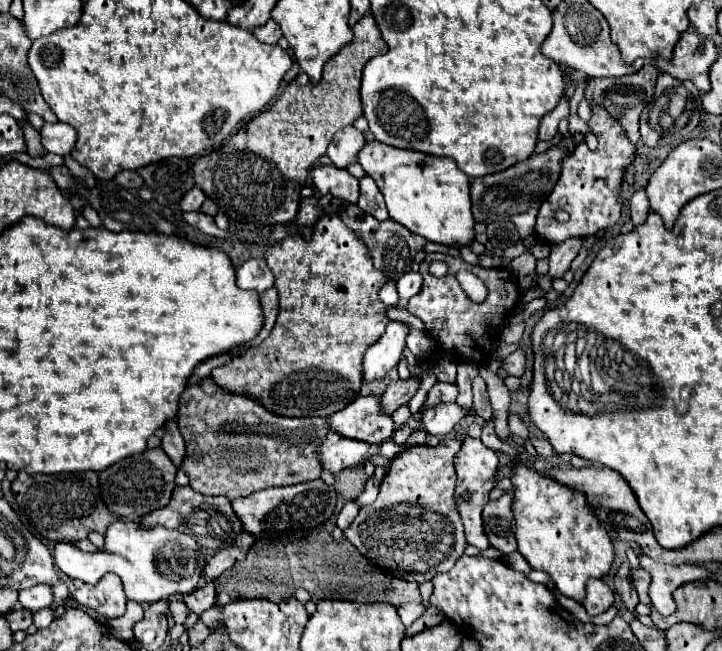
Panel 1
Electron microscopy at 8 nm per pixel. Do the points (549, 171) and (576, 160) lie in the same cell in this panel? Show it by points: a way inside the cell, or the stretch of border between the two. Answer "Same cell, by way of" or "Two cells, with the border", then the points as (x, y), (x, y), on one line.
Two cells, with the border (533, 236), (539, 209), (545, 202), (545, 199), (548, 199), (553, 187), (556, 187), (559, 180), (561, 161), (576, 146)

